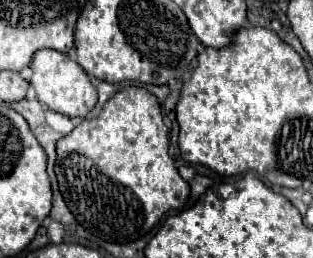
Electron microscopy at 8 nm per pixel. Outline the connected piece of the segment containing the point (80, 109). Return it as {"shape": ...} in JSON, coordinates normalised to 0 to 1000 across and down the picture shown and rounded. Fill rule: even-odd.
{"shape":[[[125,194],[105,217],[99,271],[105,271],[99,333],[118,357],[118,388],[137,395],[150,419],[208,450],[252,450],[252,457],[272,457],[304,419],[310,349],[291,326],[284,295],[265,279],[265,264],[246,240],[233,240],[220,209],[176,194]]]}

